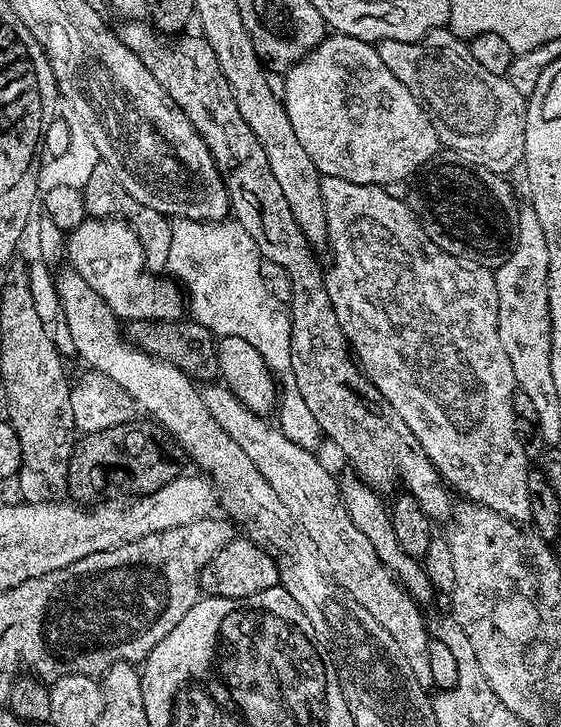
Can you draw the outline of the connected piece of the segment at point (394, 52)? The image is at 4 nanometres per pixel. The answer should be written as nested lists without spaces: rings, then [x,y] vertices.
[[[447,27],[435,28],[430,34],[426,34],[421,40],[415,40],[414,42],[394,42],[393,40],[381,40],[376,44],[378,50],[378,58],[382,58],[382,62],[386,62],[386,67],[390,70],[390,74],[394,74],[394,78],[398,78],[398,82],[402,82],[402,86],[406,86],[406,90],[410,90],[410,94],[414,94],[416,99],[423,104],[428,116],[432,120],[434,130],[438,134],[441,145],[445,149],[460,152],[463,156],[467,156],[476,161],[477,164],[481,164],[483,168],[490,169],[491,172],[499,172],[501,174],[509,174],[521,167],[524,163],[524,151],[526,150],[526,110],[528,109],[527,99],[508,81],[507,75],[498,75],[490,73],[485,67],[474,58],[471,47],[460,37],[454,35]]]

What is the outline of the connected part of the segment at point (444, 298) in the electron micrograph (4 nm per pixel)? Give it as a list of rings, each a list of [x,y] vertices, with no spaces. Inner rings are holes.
[[[333,176],[321,179],[320,193],[326,210],[326,226],[328,227],[327,247],[332,248],[332,265],[326,268],[324,281],[330,302],[334,306],[334,314],[338,316],[338,326],[342,326],[342,334],[346,334],[353,357],[359,363],[360,371],[379,390],[382,398],[386,398],[386,402],[390,402],[390,406],[398,410],[402,422],[410,426],[414,438],[418,438],[422,450],[426,450],[426,454],[432,459],[432,465],[440,471],[445,481],[457,493],[460,491],[465,501],[500,512],[507,520],[531,521],[530,486],[528,485],[530,461],[524,449],[524,442],[520,439],[520,428],[512,405],[514,394],[518,391],[514,378],[514,366],[510,366],[510,358],[502,346],[502,338],[498,338],[498,286],[495,271],[458,258],[454,254],[446,254],[446,250],[442,250],[430,238],[430,234],[426,234],[419,218],[412,213],[407,203],[401,197],[399,200],[398,197],[391,196],[388,192],[391,191],[387,187],[375,184],[355,184]]]

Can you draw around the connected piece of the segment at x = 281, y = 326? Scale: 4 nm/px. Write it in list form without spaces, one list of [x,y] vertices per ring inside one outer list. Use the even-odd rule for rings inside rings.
[[[235,219],[215,222],[176,220],[172,225],[167,271],[186,293],[186,308],[213,336],[242,338],[258,350],[279,388],[278,427],[296,445],[314,450],[322,433],[299,393],[290,363],[290,314],[262,282],[262,257],[254,238]]]

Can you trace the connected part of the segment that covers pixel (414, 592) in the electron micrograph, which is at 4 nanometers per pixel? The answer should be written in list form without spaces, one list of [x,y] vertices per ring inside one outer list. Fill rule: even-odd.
[[[341,475],[338,480],[340,497],[344,499],[344,505],[350,518],[358,526],[358,530],[362,530],[362,534],[366,534],[370,542],[374,542],[374,550],[378,550],[378,558],[382,558],[382,562],[394,573],[400,585],[408,591],[409,596],[417,602],[425,602],[424,600],[430,599],[431,596],[434,596],[434,589],[427,576],[427,570],[417,557],[404,552],[402,546],[398,544],[389,509],[380,501],[383,500],[381,493],[376,492],[359,475],[351,475],[344,477]]]

